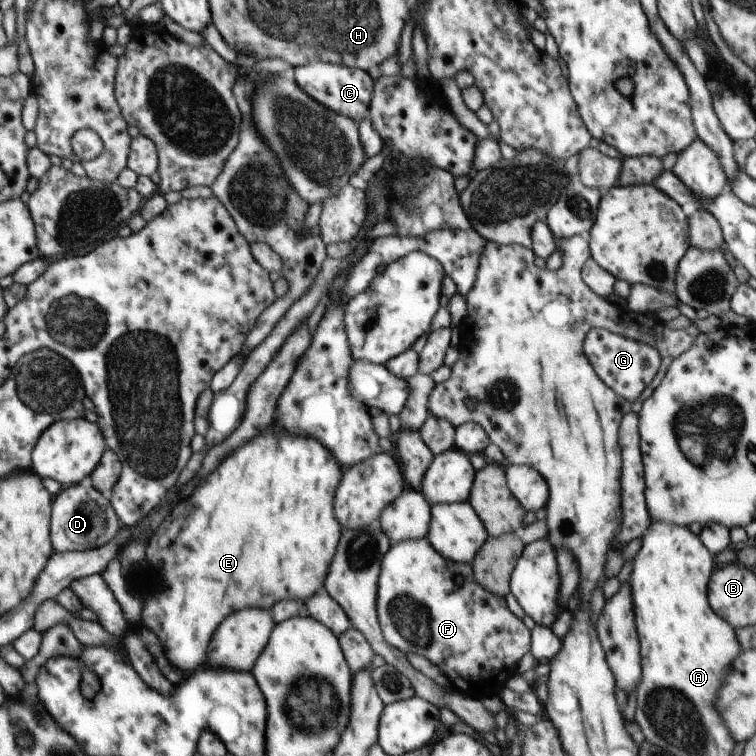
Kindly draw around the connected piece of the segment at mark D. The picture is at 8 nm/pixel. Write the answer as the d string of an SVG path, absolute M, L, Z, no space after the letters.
M93 486L63 487L51 504L50 538L56 552L83 551L105 545L122 528L122 522L111 508L110 501Z

